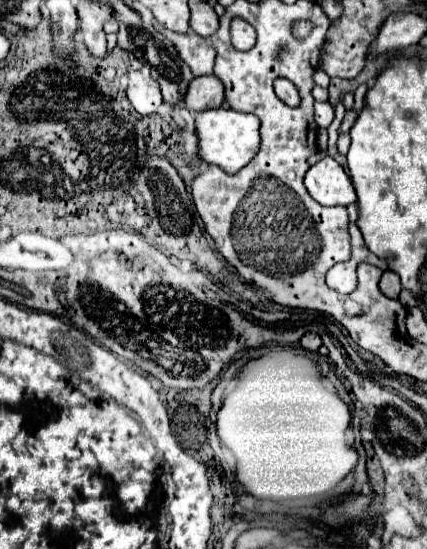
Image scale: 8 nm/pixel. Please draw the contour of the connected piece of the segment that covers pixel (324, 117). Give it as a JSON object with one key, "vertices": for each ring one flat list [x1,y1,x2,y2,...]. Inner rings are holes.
{"vertices":[[326,101,326,103,316,103,316,123,320,127,328,127,334,119,334,107]]}

